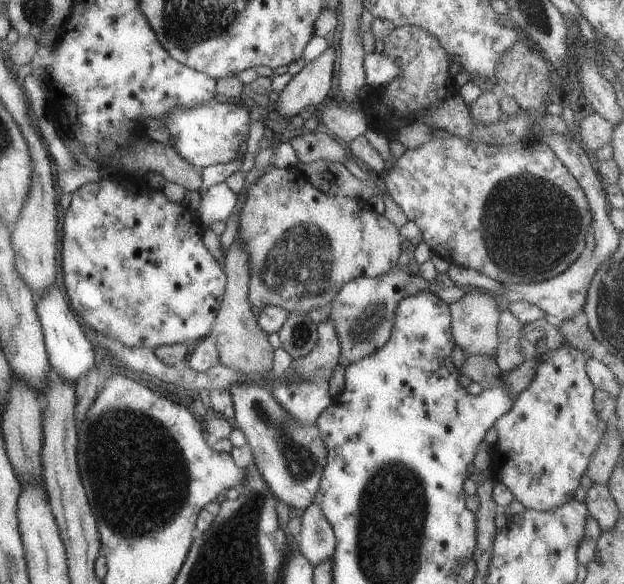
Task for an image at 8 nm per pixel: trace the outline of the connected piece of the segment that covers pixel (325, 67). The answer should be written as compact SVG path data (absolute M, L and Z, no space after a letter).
M334 45L329 46L320 56L304 65L280 91L279 101L272 108L278 111L282 120L289 120L304 109L313 109L326 99L332 89L334 57Z

